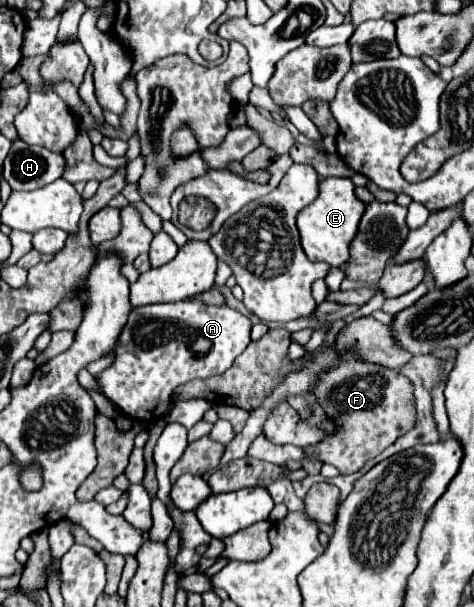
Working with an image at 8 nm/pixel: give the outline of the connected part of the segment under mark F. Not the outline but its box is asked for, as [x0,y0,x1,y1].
[306,353,416,475]

